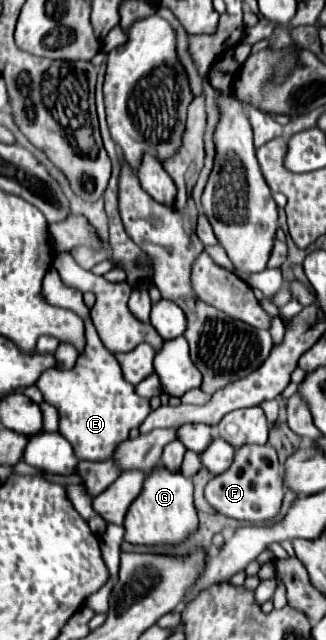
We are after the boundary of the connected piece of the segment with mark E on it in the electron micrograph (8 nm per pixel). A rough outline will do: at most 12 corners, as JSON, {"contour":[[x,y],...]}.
{"contour":[[85,321],[73,371],[35,381],[75,457],[107,461],[151,413]]}

